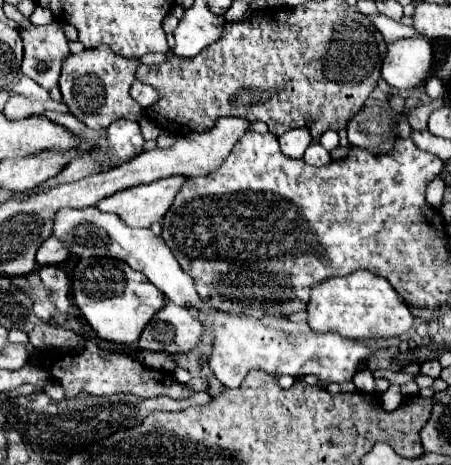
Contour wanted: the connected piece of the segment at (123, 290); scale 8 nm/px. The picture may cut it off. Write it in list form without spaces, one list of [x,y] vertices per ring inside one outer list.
[[[85,258],[75,266],[75,304],[93,332],[109,342],[133,344],[149,320],[165,306],[165,296],[141,272],[115,258]]]

